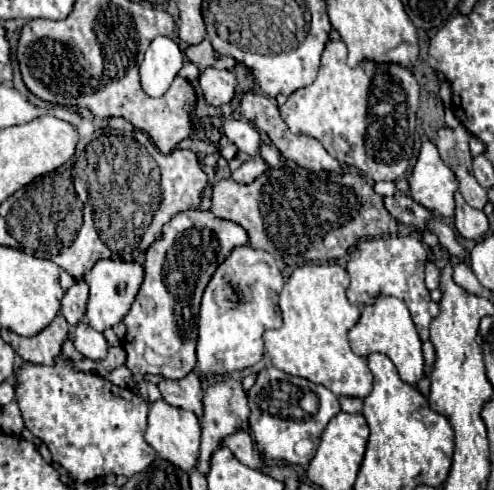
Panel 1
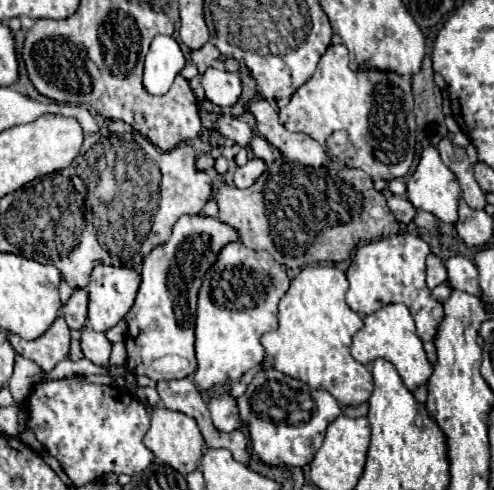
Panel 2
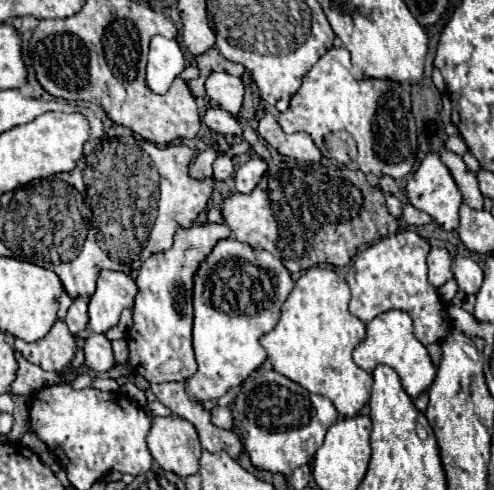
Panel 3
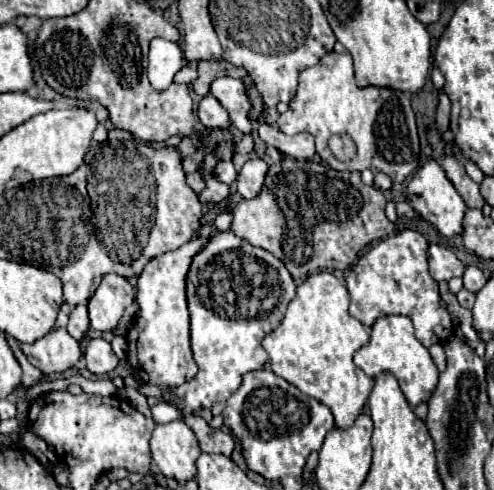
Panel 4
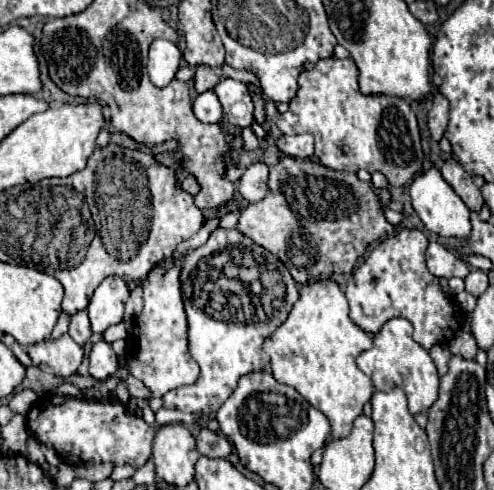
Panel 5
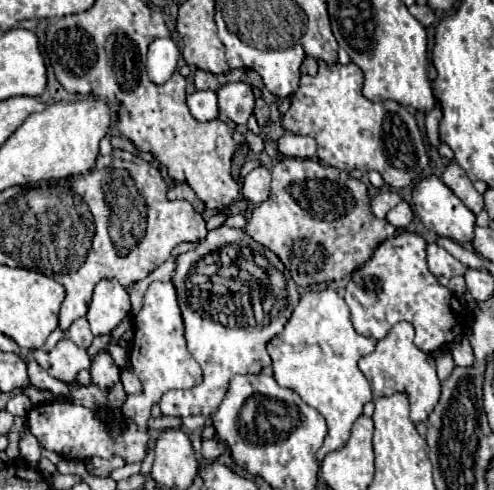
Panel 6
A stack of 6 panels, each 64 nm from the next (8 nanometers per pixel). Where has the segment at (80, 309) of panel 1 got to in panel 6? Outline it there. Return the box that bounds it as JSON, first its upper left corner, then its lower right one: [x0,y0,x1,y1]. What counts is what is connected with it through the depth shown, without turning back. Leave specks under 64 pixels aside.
[66,318,94,348]

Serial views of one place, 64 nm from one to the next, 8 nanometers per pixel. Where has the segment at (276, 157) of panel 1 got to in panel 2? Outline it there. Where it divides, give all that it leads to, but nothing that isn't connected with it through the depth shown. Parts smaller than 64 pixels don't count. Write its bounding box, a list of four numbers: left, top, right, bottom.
[250,136,274,162]

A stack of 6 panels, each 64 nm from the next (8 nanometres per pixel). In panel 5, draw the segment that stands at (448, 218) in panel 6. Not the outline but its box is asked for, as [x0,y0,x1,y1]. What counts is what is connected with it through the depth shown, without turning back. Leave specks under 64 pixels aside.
[410,168,470,238]

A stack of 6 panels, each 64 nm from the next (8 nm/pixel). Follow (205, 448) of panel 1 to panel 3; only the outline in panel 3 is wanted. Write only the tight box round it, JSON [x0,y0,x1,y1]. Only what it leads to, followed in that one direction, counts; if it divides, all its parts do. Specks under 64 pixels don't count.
[212,406,234,430]

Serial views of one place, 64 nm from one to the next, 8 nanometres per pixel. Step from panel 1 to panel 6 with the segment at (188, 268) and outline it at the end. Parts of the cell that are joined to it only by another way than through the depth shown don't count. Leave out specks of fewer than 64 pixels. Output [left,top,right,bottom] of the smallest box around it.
[122,280,202,428]

